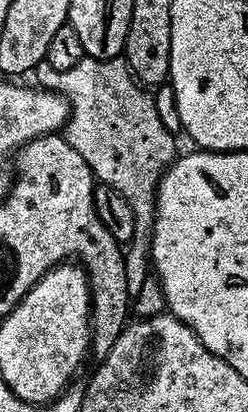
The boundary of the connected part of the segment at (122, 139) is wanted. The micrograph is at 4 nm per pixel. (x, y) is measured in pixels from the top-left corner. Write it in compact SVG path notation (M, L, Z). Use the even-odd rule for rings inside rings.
M86 56L74 64L74 68L65 70L50 68L45 60L36 67L34 77L43 89L61 94L68 102L68 123L64 126L62 137L68 141L70 148L86 160L93 179L99 185L114 188L114 192L118 192L118 196L122 196L134 212L134 236L124 250L124 263L126 292L135 296L150 277L156 189L160 178L178 157L177 135L162 124L155 97L136 81L123 57Z

